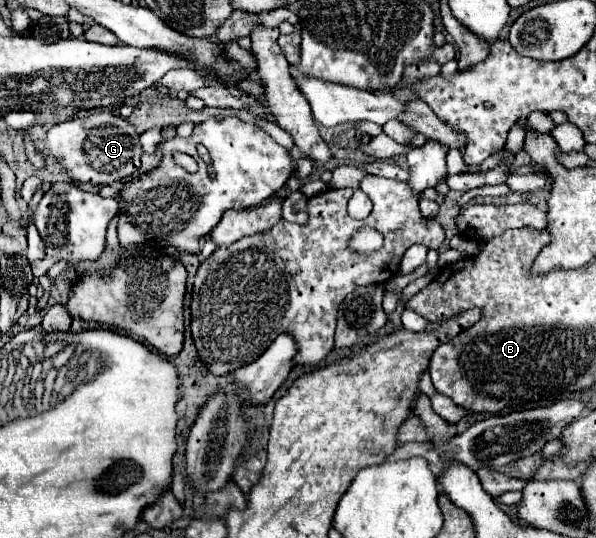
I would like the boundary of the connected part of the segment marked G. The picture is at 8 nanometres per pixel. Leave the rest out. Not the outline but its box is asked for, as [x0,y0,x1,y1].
[46,112,142,184]

